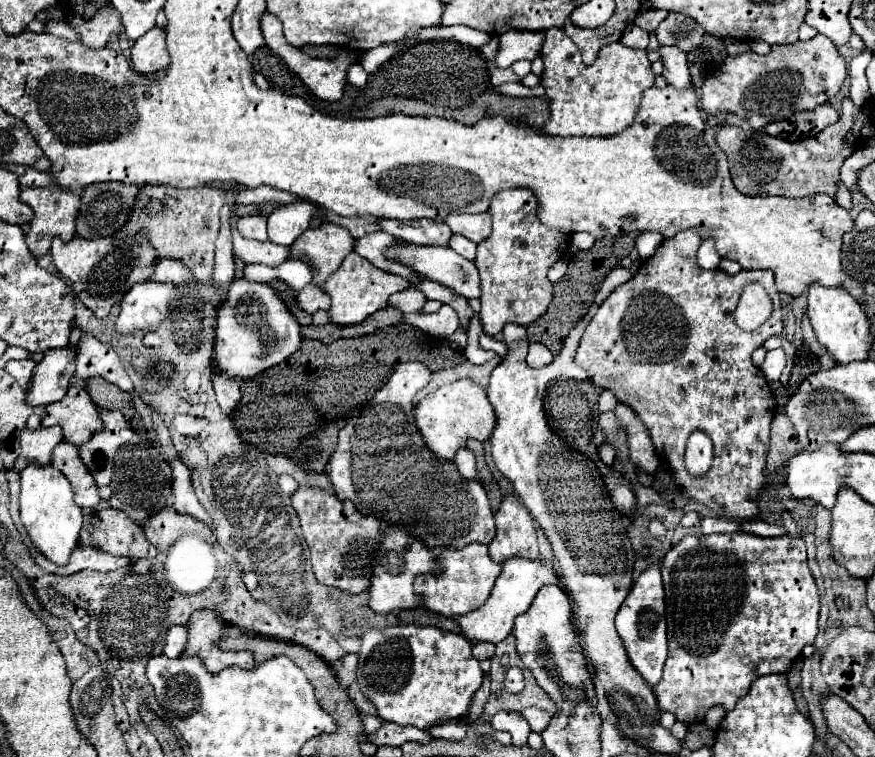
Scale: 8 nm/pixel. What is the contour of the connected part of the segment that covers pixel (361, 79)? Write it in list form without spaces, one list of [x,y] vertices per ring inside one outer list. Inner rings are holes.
[[[353,64],[353,66],[349,68],[347,82],[349,82],[351,86],[361,88],[361,86],[365,86],[365,82],[367,82],[367,72],[365,72],[365,70],[363,70],[359,64]]]

